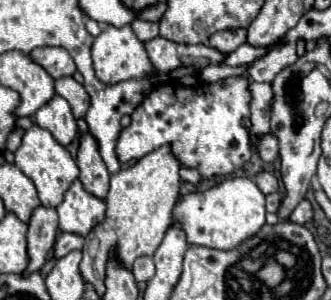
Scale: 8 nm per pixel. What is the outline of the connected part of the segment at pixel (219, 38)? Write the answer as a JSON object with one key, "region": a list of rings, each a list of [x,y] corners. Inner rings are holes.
{"region":[[[244,28],[236,30],[236,32],[224,30],[224,32],[216,32],[210,36],[210,46],[216,48],[218,52],[224,52],[224,54],[230,54],[232,50],[236,50],[244,42],[246,42],[246,30]]]}

